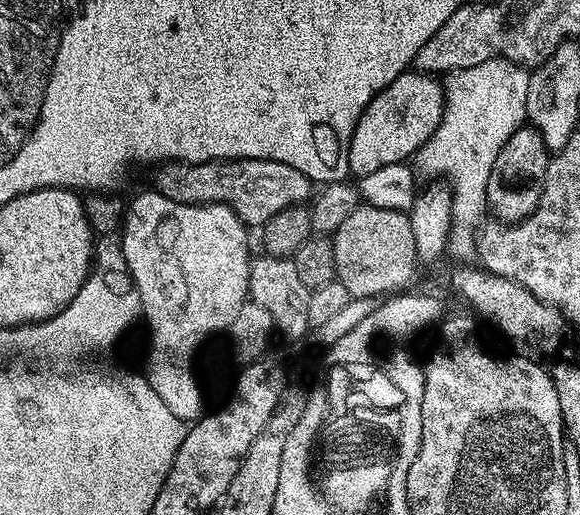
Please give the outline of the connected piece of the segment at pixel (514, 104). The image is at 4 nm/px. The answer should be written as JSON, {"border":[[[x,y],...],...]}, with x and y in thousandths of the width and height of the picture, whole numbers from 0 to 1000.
{"border":[[[843,115],[814,134],[778,138],[767,148],[769,202],[762,214],[762,233],[752,258],[745,258],[745,266],[722,289],[717,315],[731,338],[748,340],[741,344],[753,344],[774,361],[779,383],[779,429],[772,487],[790,503],[803,503],[797,507],[816,505],[821,495],[821,450],[841,410],[838,369],[841,342],[848,336],[848,318],[855,315],[862,289],[869,289],[869,274],[876,274],[876,266],[883,266],[883,258],[890,258],[890,250],[897,250],[909,237],[912,155],[914,138],[909,132],[895,130],[891,122],[874,115]]]}

